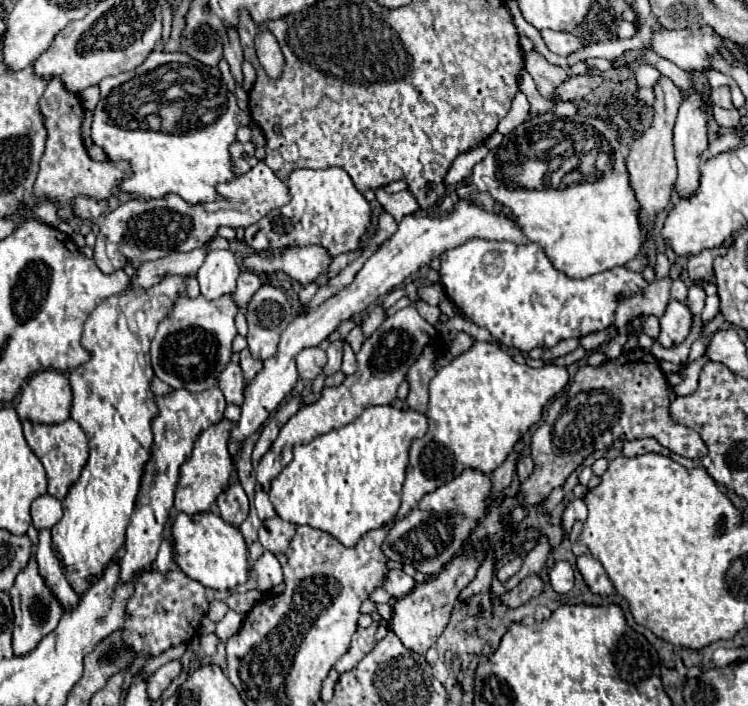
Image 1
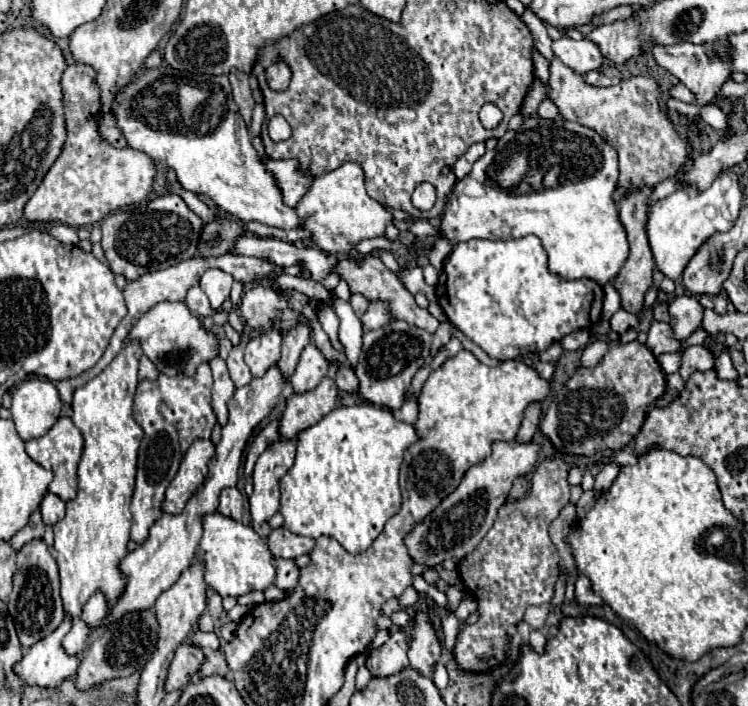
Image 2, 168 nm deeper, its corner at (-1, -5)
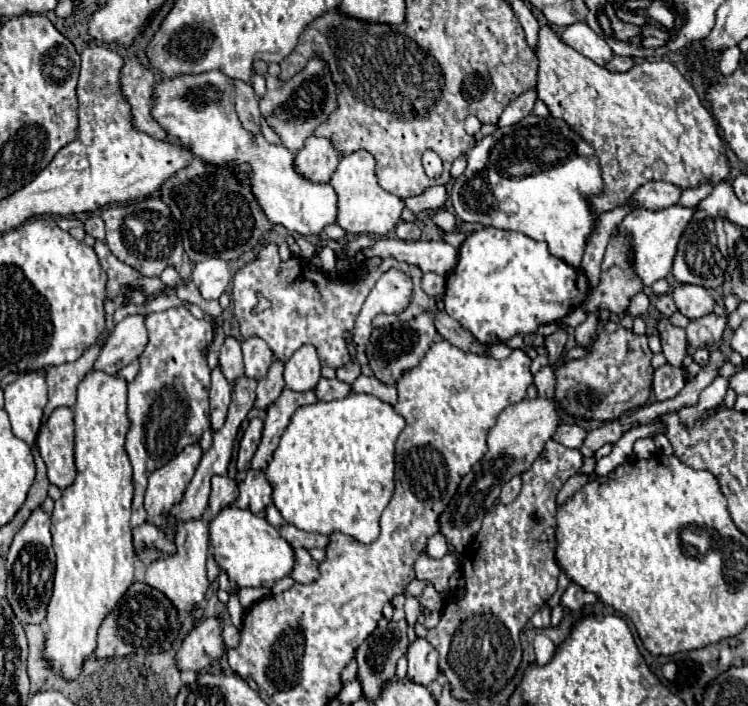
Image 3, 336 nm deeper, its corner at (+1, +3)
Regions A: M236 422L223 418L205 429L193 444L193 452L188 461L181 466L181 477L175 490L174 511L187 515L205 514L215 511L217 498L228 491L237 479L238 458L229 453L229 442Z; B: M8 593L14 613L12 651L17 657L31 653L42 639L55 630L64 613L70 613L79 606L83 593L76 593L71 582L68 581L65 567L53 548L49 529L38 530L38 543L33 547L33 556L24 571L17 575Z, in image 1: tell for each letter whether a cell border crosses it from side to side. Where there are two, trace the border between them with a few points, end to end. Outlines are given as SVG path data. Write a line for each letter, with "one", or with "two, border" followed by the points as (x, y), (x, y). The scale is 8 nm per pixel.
A: one
B: two, border (33, 555), (37, 565), (37, 573), (44, 580), (52, 597), (64, 612)

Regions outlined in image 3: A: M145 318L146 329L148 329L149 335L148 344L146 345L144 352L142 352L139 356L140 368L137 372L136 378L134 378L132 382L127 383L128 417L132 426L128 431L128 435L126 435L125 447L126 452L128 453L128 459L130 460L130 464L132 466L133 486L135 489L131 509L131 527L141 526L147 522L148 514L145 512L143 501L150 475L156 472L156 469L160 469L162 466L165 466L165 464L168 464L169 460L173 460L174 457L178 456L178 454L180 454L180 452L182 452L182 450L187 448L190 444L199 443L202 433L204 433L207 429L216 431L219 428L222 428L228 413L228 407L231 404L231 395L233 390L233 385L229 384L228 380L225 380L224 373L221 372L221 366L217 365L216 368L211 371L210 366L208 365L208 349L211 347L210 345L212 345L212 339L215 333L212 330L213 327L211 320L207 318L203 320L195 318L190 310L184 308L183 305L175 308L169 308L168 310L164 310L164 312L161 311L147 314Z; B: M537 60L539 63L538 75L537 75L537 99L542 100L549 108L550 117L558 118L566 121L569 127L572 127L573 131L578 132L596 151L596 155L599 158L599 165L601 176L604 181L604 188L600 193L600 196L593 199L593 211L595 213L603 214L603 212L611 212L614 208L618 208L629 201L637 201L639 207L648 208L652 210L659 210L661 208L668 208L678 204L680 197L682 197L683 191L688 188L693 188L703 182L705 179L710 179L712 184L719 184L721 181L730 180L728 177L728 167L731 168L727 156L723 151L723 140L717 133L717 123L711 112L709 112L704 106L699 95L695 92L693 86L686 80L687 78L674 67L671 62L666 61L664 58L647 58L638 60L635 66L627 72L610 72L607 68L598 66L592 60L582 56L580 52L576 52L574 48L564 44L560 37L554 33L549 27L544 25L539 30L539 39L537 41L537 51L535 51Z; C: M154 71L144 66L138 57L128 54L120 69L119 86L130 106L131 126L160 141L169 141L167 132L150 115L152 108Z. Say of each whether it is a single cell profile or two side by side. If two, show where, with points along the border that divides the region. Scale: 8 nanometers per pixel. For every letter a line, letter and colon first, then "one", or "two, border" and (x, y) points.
A: two, border (211, 371), (208, 392), (211, 428)
B: two, border (683, 190), (674, 183), (662, 179), (651, 179), (644, 183), (631, 198)
C: one

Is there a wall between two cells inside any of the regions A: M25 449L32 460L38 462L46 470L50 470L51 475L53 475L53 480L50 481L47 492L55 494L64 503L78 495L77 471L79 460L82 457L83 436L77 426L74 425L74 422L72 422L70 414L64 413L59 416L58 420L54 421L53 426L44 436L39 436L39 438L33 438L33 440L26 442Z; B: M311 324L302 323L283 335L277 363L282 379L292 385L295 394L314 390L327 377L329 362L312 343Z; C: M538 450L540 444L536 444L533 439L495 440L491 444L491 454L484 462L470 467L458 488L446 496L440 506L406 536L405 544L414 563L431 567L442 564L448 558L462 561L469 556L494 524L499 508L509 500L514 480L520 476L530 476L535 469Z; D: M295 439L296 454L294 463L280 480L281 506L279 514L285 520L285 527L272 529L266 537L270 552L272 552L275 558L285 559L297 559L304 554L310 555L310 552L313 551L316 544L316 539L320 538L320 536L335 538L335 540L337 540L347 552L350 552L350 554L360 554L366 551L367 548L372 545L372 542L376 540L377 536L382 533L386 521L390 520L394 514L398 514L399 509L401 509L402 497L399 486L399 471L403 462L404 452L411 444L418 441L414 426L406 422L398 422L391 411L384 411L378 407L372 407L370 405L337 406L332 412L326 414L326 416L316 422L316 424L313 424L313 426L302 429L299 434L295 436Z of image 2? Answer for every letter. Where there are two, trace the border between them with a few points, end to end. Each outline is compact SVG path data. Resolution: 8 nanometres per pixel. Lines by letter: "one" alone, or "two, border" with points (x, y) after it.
A: one
B: two, border (311, 343), (301, 352), (289, 381)
C: one
D: two, border (284, 527), (291, 532), (315, 539)

